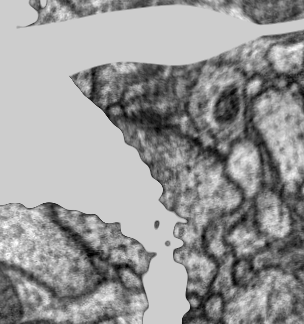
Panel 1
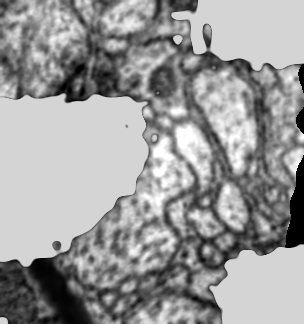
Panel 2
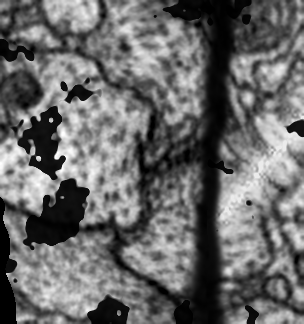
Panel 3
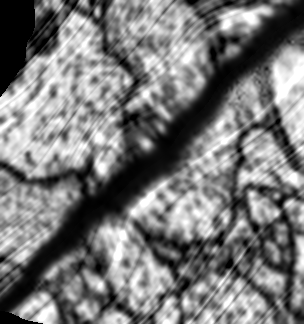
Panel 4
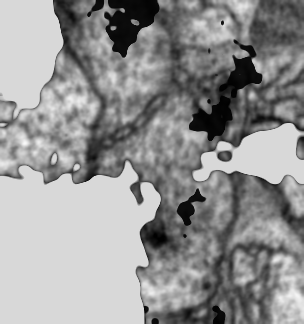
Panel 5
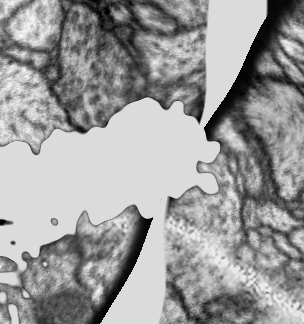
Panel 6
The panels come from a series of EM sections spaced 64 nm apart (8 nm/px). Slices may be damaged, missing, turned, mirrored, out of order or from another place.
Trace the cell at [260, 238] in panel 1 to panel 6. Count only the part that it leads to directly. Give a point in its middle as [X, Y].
[270, 257]

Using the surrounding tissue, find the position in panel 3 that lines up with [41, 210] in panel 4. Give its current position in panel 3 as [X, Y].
[71, 252]

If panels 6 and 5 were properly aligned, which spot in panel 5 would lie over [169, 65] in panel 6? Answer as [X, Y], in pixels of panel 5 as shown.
[191, 38]

